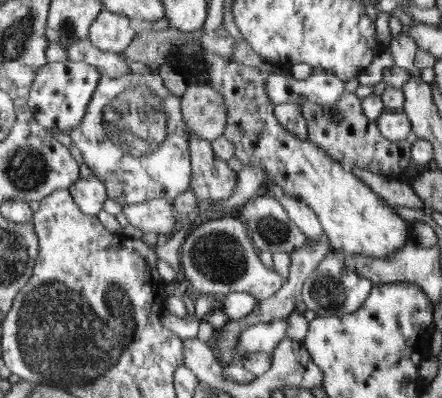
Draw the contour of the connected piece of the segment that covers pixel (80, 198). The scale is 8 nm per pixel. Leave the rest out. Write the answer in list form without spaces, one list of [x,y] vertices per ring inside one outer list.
[[[95,175],[89,179],[79,179],[69,190],[79,208],[91,216],[103,210],[103,204],[108,198],[105,183]]]

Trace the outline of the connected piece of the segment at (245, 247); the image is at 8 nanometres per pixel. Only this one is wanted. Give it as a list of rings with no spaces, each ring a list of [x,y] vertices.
[[[232,213],[219,222],[205,222],[189,236],[180,249],[180,265],[184,275],[195,290],[202,295],[226,295],[233,292],[249,293],[260,301],[273,298],[281,290],[283,276],[277,270],[267,270],[259,258],[259,250],[246,230],[246,224]]]

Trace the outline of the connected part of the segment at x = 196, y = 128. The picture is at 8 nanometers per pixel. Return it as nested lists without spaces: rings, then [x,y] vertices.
[[[190,83],[181,97],[183,118],[191,135],[213,142],[224,134],[229,112],[221,92],[210,84]]]

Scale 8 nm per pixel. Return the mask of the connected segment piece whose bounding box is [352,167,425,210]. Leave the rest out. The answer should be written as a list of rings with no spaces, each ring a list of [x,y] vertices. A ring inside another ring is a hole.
[[[352,168],[352,171],[359,177],[365,184],[370,185],[371,190],[389,205],[389,207],[405,206],[407,208],[424,210],[424,206],[420,198],[413,192],[410,186],[402,181],[379,176],[374,172],[362,169]]]

